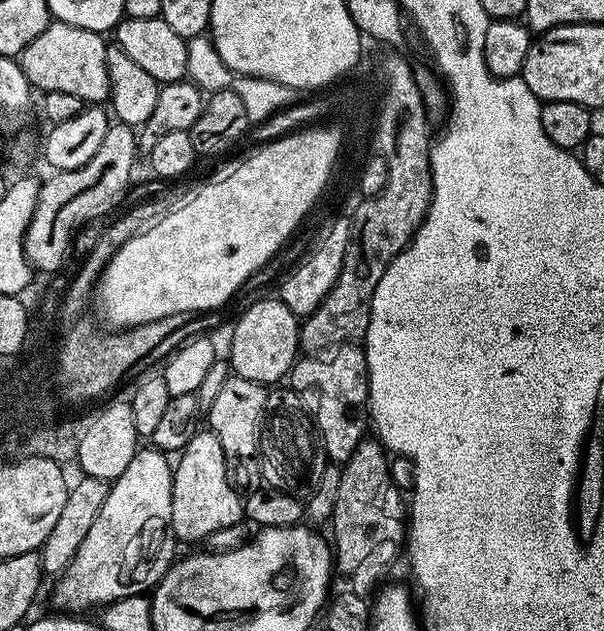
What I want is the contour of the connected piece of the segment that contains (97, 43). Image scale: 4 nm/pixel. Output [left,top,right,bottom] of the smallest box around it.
[18,20,109,103]

